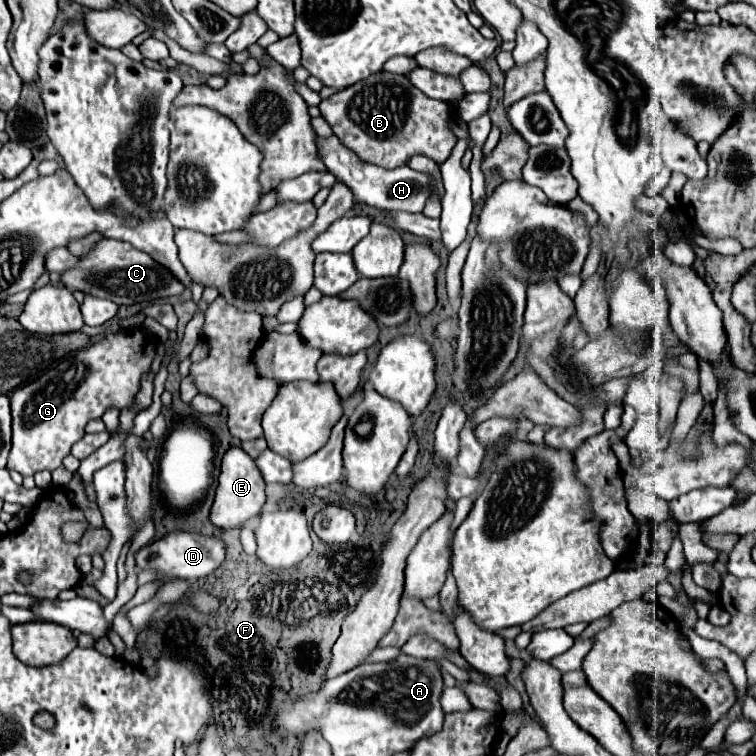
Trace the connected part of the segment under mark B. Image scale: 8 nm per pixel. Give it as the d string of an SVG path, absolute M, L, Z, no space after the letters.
M380 71L324 99L318 109L342 145L352 149L362 161L386 169L404 165L414 153L444 163L456 145L456 137L448 129L448 119L456 111L450 109L450 103L430 99L420 89L414 89L404 75Z

